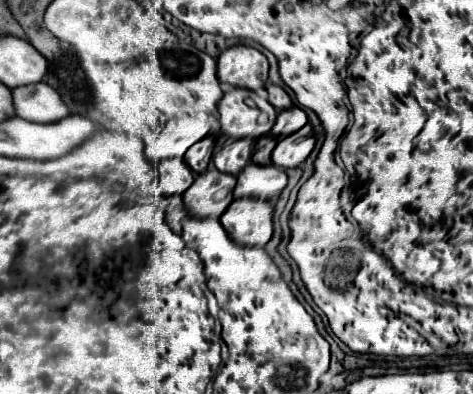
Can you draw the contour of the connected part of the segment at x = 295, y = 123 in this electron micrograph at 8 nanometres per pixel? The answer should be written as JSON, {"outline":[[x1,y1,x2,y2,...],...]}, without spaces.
{"outline":[[291,106,291,108,279,112,277,122,271,128,271,134,277,138,283,138,283,136,289,136,291,132,297,132,305,124,307,124,307,114,299,106]]}

